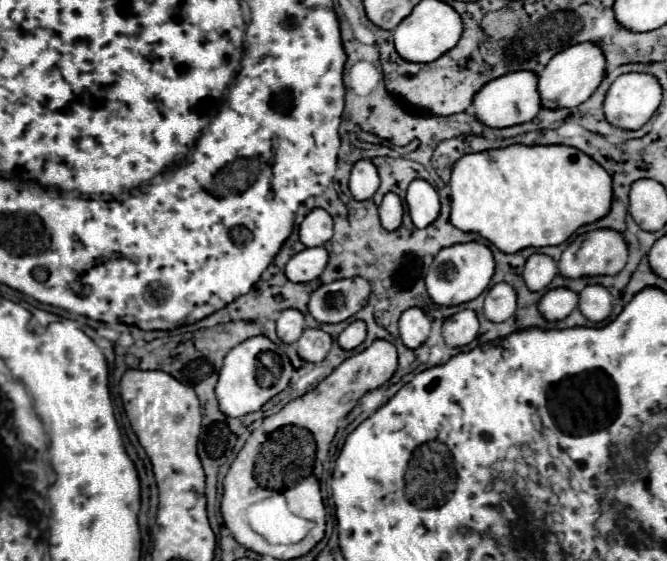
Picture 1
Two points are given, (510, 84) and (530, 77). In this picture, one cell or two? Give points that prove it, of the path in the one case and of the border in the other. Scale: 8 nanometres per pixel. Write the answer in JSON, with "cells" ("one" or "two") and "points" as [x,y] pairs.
{"cells":"one","points":[[520,83]]}

